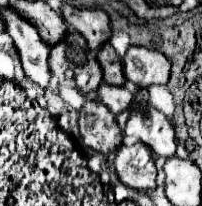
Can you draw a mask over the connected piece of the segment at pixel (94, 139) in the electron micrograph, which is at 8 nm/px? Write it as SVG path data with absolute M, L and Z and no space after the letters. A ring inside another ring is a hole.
M90 99L82 105L80 109L80 135L82 141L108 155L110 151L116 151L118 145L122 143L122 131L118 123L126 123L130 117L130 111L124 111L122 115L114 117L114 113L108 111L108 107L102 107L98 99ZM118 121L118 123L116 123Z

